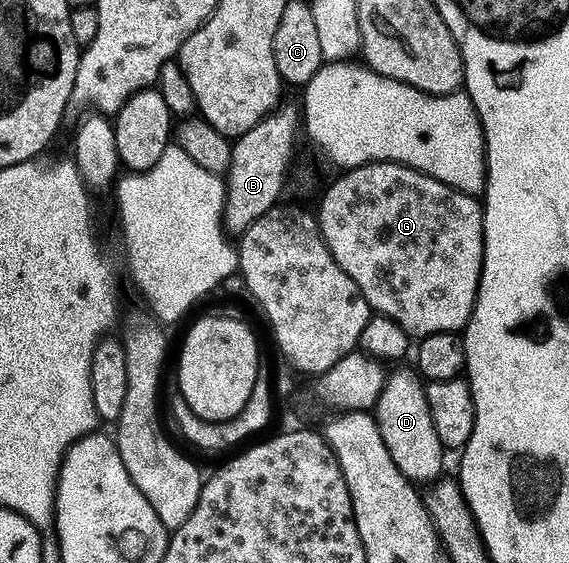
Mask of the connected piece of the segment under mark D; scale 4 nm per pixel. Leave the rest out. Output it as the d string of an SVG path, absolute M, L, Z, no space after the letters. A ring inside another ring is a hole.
M396 369L393 373L391 370L385 376L382 395L378 395L374 410L376 426L382 435L382 443L386 443L386 451L390 451L390 459L394 459L394 467L398 467L408 481L431 483L443 474L440 472L444 469L446 447L442 439L438 439L438 431L434 431L425 382L408 369Z

